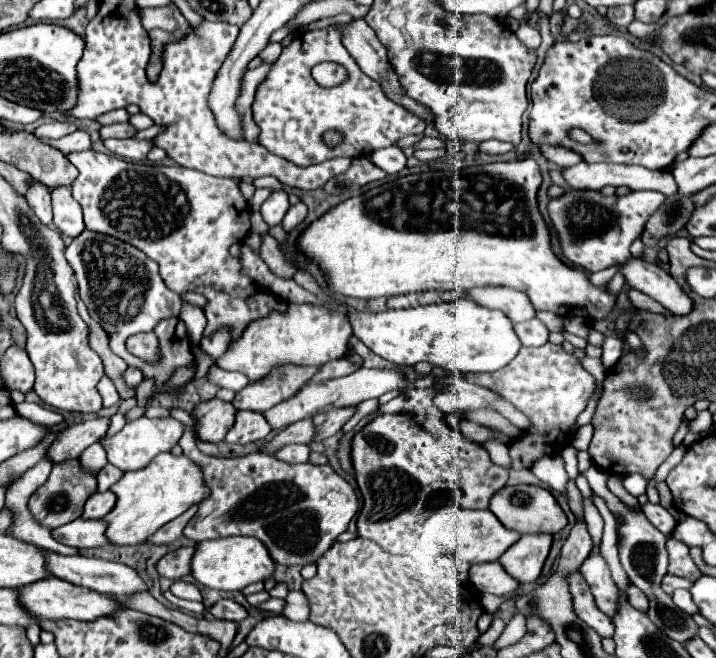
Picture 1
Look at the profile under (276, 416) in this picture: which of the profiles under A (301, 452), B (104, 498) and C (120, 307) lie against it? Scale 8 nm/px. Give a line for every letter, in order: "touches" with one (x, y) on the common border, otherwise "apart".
A: apart
B: apart
C: apart

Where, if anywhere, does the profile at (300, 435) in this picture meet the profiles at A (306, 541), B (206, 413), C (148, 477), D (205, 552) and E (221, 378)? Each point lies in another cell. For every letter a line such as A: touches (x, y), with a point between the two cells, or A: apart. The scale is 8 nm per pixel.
A: touches (266, 453)
B: apart
C: apart
D: apart
E: apart

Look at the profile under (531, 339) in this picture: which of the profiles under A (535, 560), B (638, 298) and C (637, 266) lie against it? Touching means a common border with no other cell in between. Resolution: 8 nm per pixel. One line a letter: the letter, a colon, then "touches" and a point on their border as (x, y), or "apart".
A: apart
B: apart
C: apart

